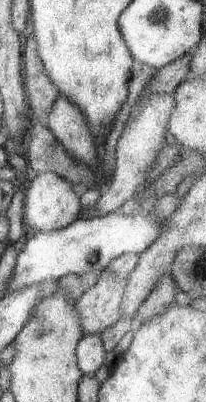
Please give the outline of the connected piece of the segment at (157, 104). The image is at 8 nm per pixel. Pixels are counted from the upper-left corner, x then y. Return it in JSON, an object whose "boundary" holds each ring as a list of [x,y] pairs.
{"boundary":[[[147,86],[143,88],[142,94],[137,100],[139,102],[137,112],[133,114],[131,111],[129,120],[127,120],[125,128],[117,140],[113,180],[103,189],[99,200],[95,202],[93,212],[85,210],[87,216],[101,217],[113,211],[120,211],[121,206],[134,197],[137,188],[143,186],[143,182],[147,180],[147,172],[155,164],[159,152],[171,141],[168,128],[172,110],[175,108],[174,95],[147,94],[145,90],[147,90]]]}

